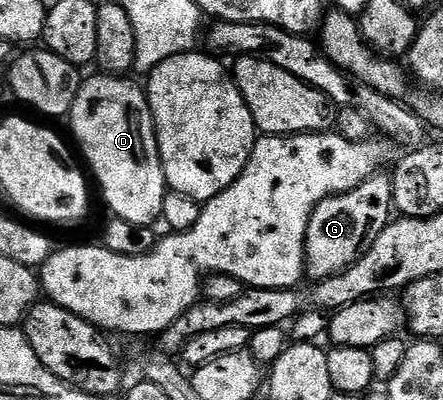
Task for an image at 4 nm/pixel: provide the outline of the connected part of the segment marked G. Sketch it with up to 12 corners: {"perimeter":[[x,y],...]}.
{"perimeter":[[391,175],[320,201],[304,237],[312,282],[346,272],[392,220]]}

